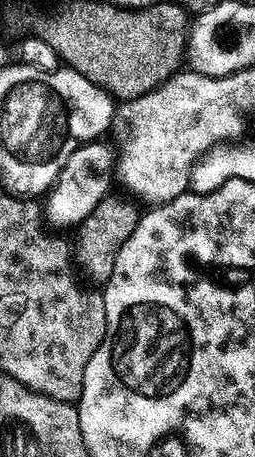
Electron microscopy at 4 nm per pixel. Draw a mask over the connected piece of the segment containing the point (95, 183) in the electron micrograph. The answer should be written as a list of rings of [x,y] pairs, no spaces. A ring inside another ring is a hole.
[[[106,141],[83,143],[68,157],[64,169],[58,174],[58,180],[50,188],[44,199],[44,219],[51,228],[77,228],[96,209],[101,199],[111,194],[110,182],[116,179],[116,151]]]

